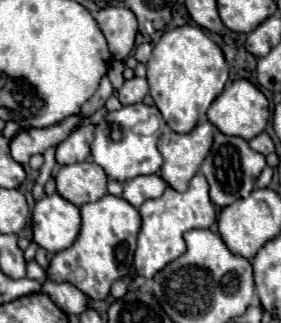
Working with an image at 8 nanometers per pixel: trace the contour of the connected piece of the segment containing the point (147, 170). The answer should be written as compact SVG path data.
M145 103L125 105L119 111L109 111L103 117L103 121L95 127L95 139L91 143L91 157L107 173L109 179L125 183L137 175L159 173L159 169L163 165L163 155L157 149L157 139L159 139L161 131L157 129L151 135L141 135L141 131L139 131L139 125L143 121L149 121L151 117L161 121L157 107L149 107Z

